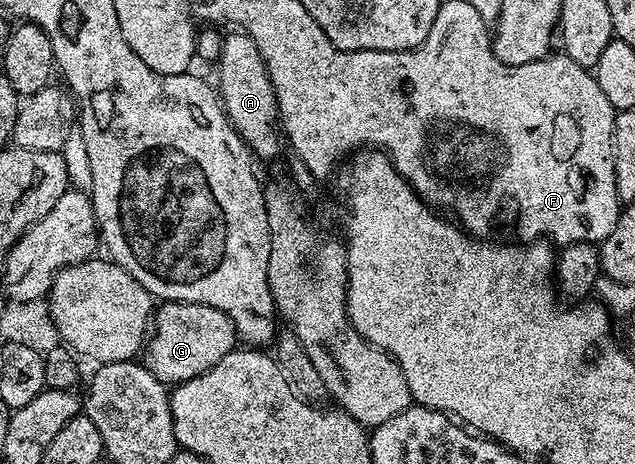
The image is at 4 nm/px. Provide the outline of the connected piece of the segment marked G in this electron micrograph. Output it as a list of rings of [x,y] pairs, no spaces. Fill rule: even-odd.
[[[182,300],[162,303],[153,313],[151,331],[143,349],[145,368],[166,386],[176,386],[211,370],[228,352],[238,347],[239,337],[226,312]]]

